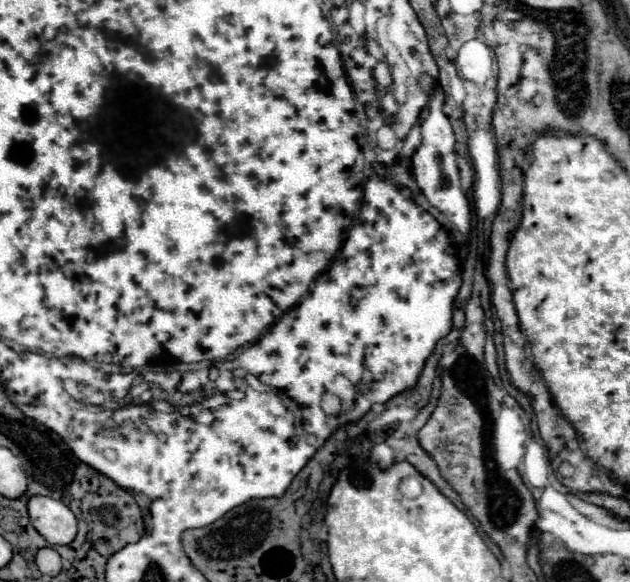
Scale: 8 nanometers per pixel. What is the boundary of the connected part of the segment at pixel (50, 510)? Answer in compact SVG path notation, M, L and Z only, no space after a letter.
M31 497L29 517L33 527L51 545L69 545L77 535L77 517L73 517L73 511L51 497Z

